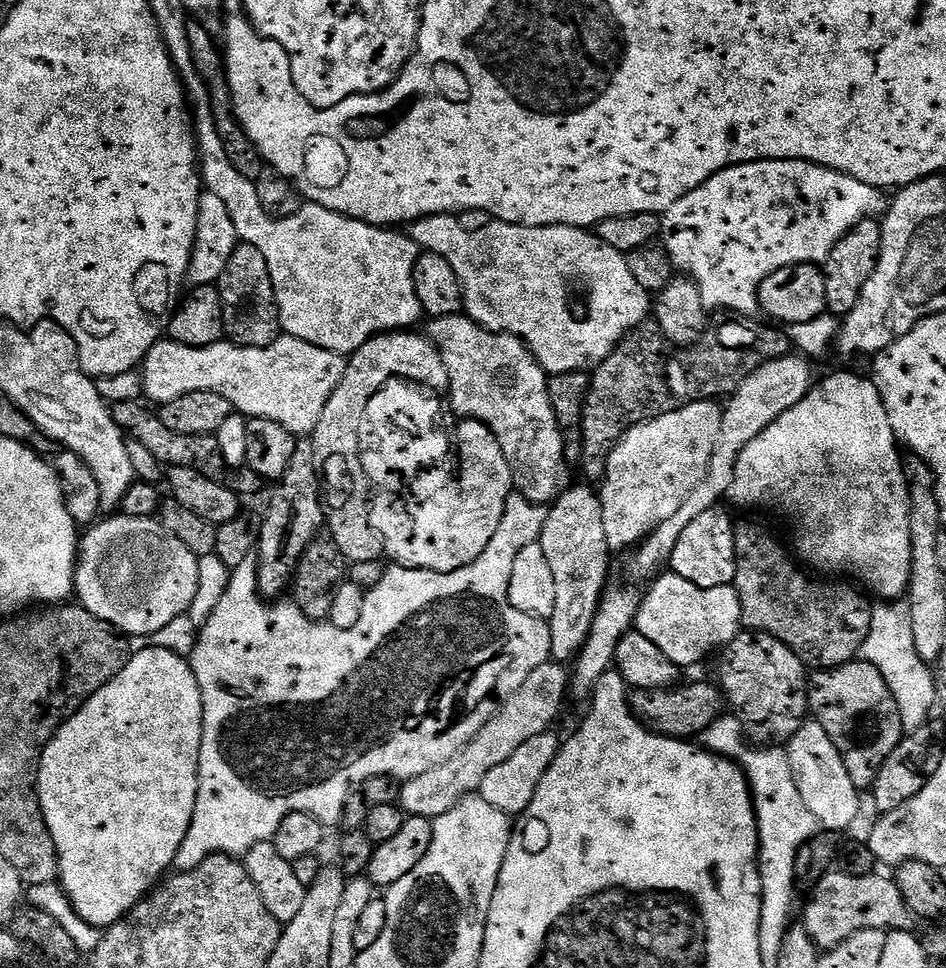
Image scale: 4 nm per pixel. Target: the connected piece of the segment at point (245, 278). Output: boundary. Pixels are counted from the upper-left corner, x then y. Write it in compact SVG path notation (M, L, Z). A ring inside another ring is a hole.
M237 243L230 262L226 262L226 270L222 270L218 287L224 311L224 334L231 343L244 348L265 348L280 337L282 329L274 282L270 278L270 266L258 246Z

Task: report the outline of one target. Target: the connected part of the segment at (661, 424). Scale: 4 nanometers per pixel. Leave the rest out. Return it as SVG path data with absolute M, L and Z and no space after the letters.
M699 400L644 424L635 424L616 443L608 465L604 467L604 479L598 488L602 502L602 522L606 526L606 542L613 553L620 552L623 548L635 549L656 527L681 509L682 502L686 501L694 486L698 486L706 474L715 442L722 434L723 414L724 408L716 400Z

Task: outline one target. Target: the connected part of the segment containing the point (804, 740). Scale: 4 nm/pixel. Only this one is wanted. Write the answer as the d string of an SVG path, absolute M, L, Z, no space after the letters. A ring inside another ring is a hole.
M805 719L804 725L787 741L786 751L798 794L802 794L802 802L814 814L817 825L821 829L850 827L860 812L861 793L850 782L846 762L842 762L842 754L838 754L838 746L834 746L830 734L822 730L817 720Z

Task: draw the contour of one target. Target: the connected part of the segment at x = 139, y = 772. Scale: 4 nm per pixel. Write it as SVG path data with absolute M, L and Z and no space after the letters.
M160 648L144 649L129 655L126 666L102 690L95 692L87 702L70 717L56 733L52 741L44 748L38 770L36 789L40 795L42 814L46 818L46 826L50 830L50 838L54 838L54 846L60 859L60 874L58 883L68 895L68 900L74 910L90 926L107 930L124 917L128 911L139 904L162 877L176 863L178 846L186 838L186 830L190 830L190 822L194 818L194 806L198 798L198 758L202 750L202 714L204 703L199 692L198 679L192 673L192 667L185 657L170 650Z

